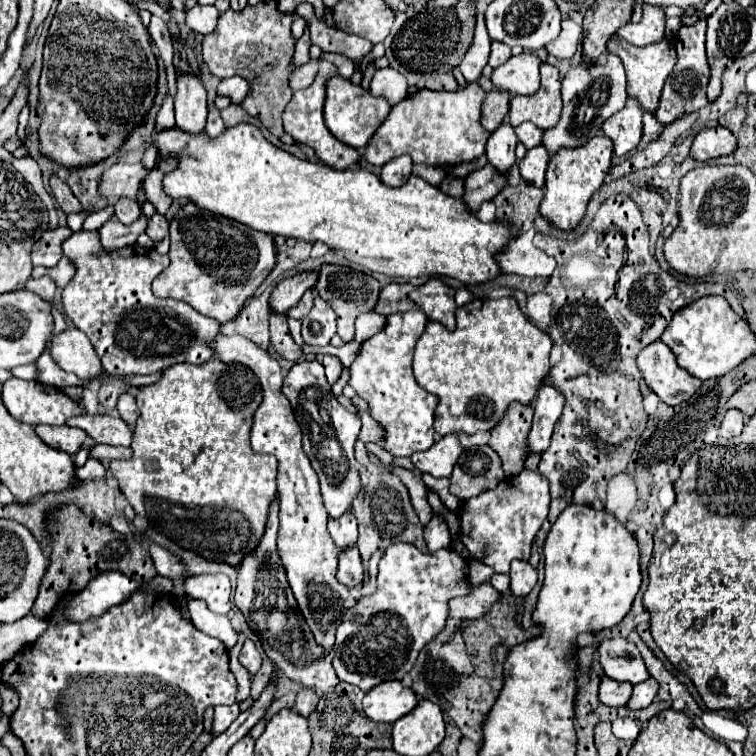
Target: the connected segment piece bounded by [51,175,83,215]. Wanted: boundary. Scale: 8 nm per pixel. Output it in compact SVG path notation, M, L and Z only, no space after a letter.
M57 175L51 177L51 193L57 201L57 205L69 215L69 213L81 213L83 211L83 205L77 201L77 197L71 193L69 185L65 181L61 181Z

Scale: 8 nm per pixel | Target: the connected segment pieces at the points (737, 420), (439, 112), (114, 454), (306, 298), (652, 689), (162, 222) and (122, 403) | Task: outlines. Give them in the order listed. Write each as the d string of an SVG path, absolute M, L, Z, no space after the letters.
M729 409L723 417L719 435L721 437L737 437L745 425L745 415L739 409Z
M477 81L467 83L453 93L431 89L415 91L401 103L393 105L387 119L379 125L379 129L367 143L363 157L371 165L379 167L403 153L411 155L415 163L425 163L433 167L457 165L481 157L485 153L485 143L491 135L481 125L481 105L485 95L487 93Z
M95 445L91 449L91 457L105 461L105 459L129 459L131 457L131 447L113 447L113 445Z
M309 289L309 291L303 295L303 299L299 301L299 305L295 307L295 311L291 311L291 313L289 313L289 317L293 317L293 319L303 319L303 317L311 311L315 295L317 295L317 293L315 293L315 289Z
M649 677L647 681L643 681L639 685L633 685L633 693L631 693L631 699L627 701L627 709L643 709L643 707L651 705L657 695L657 689L659 689L659 685L653 677Z
M155 213L153 217L147 219L147 229L145 229L145 233L147 233L155 243L161 241L163 237L169 235L169 223L167 223L167 219L165 219L163 215Z
M123 393L123 395L119 397L117 411L119 411L119 415L121 415L129 425L135 425L135 421L139 419L139 407L137 407L135 397L133 397L131 393Z

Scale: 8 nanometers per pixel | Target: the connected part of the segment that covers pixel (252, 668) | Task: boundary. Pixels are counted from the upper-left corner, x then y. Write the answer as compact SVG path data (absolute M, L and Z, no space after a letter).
M245 639L241 655L239 655L239 661L241 661L241 665L245 669L249 669L251 675L255 675L259 671L259 667L261 667L261 655L259 655L259 651L257 651L257 647L255 647L255 643L251 639Z

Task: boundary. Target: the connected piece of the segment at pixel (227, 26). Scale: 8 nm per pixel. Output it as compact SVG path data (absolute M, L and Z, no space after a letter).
M277 1L259 3L255 7L247 5L243 11L227 11L219 17L213 33L203 37L203 61L213 75L221 79L241 75L253 81L251 93L245 97L241 107L255 117L263 127L267 127L275 137L283 133L283 109L289 103L293 91L287 85L287 75L291 73L291 57L295 51L295 39L291 35L293 15L283 15L277 11Z

